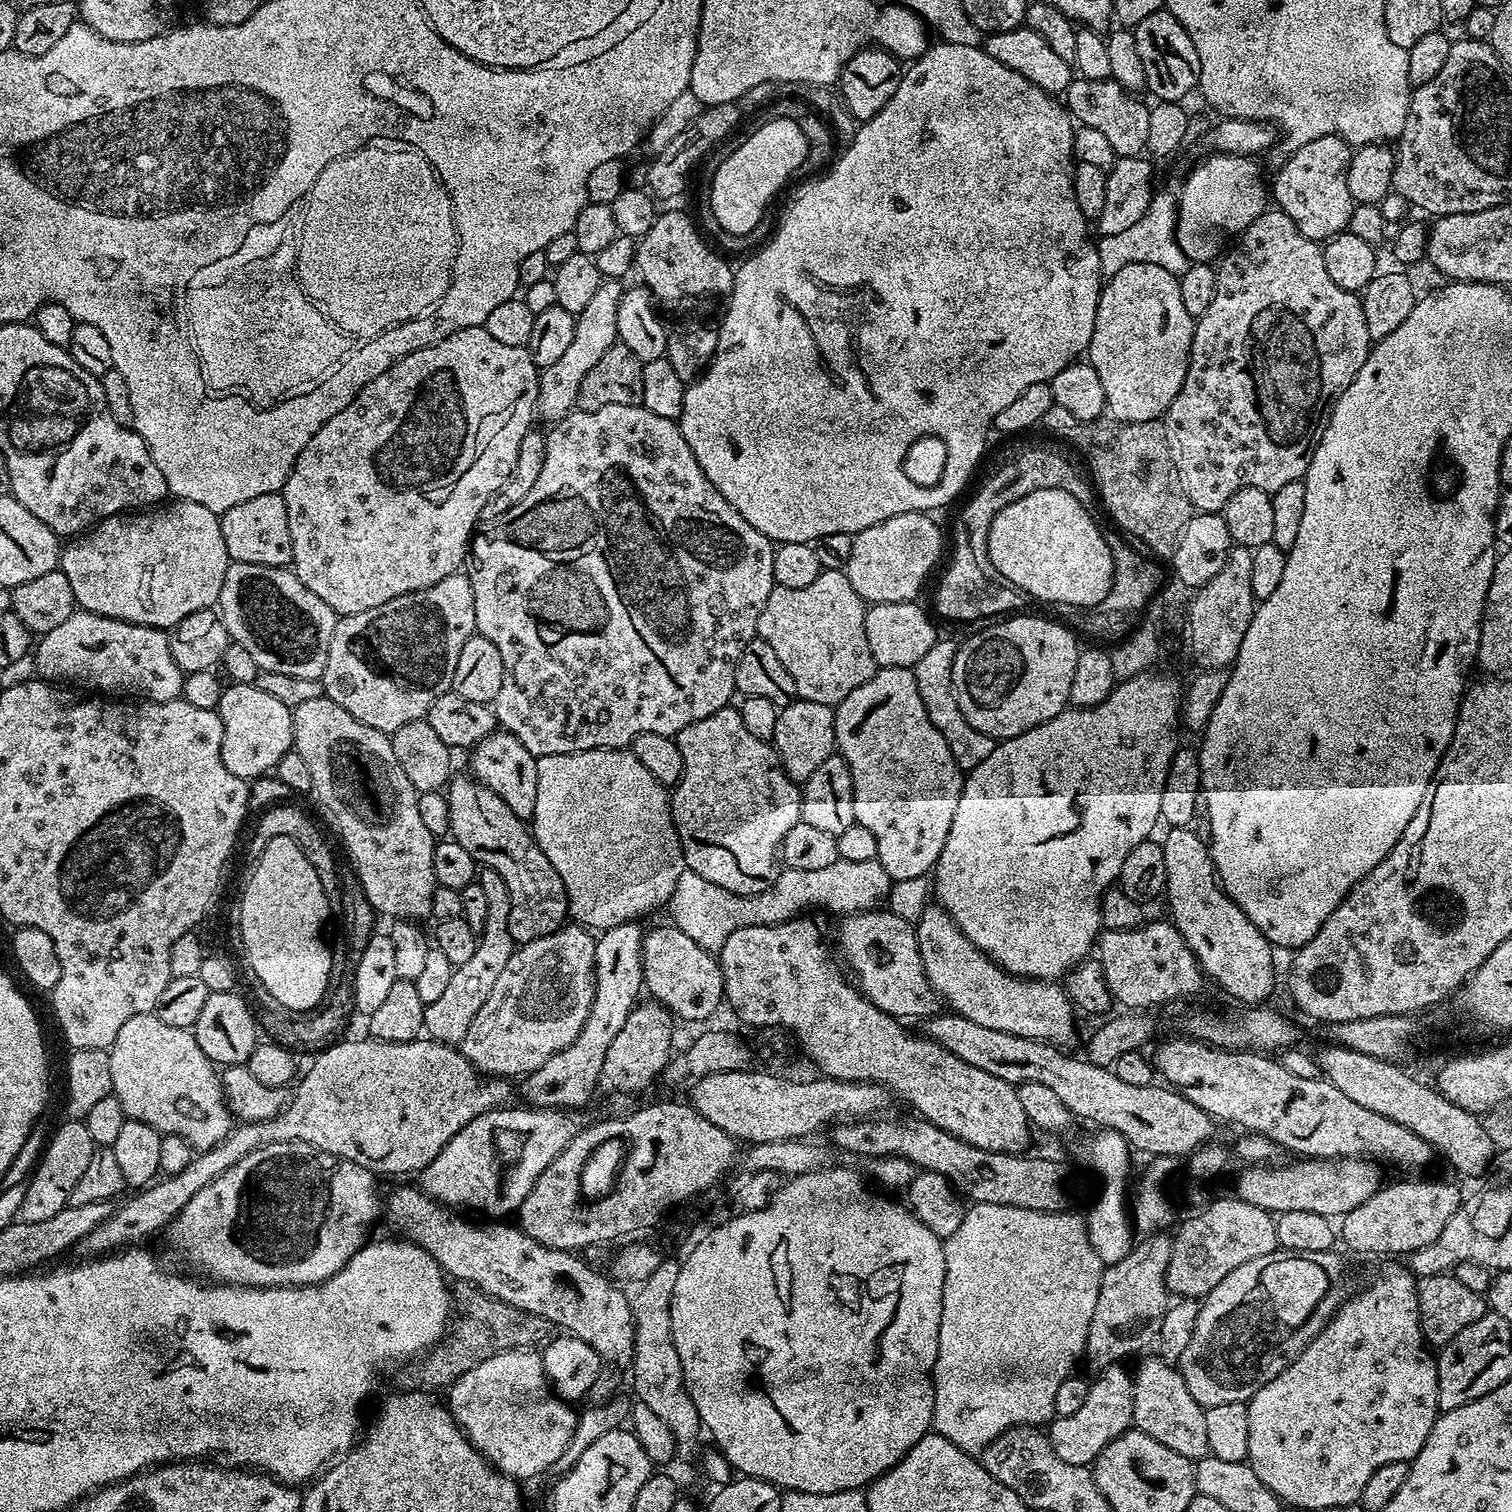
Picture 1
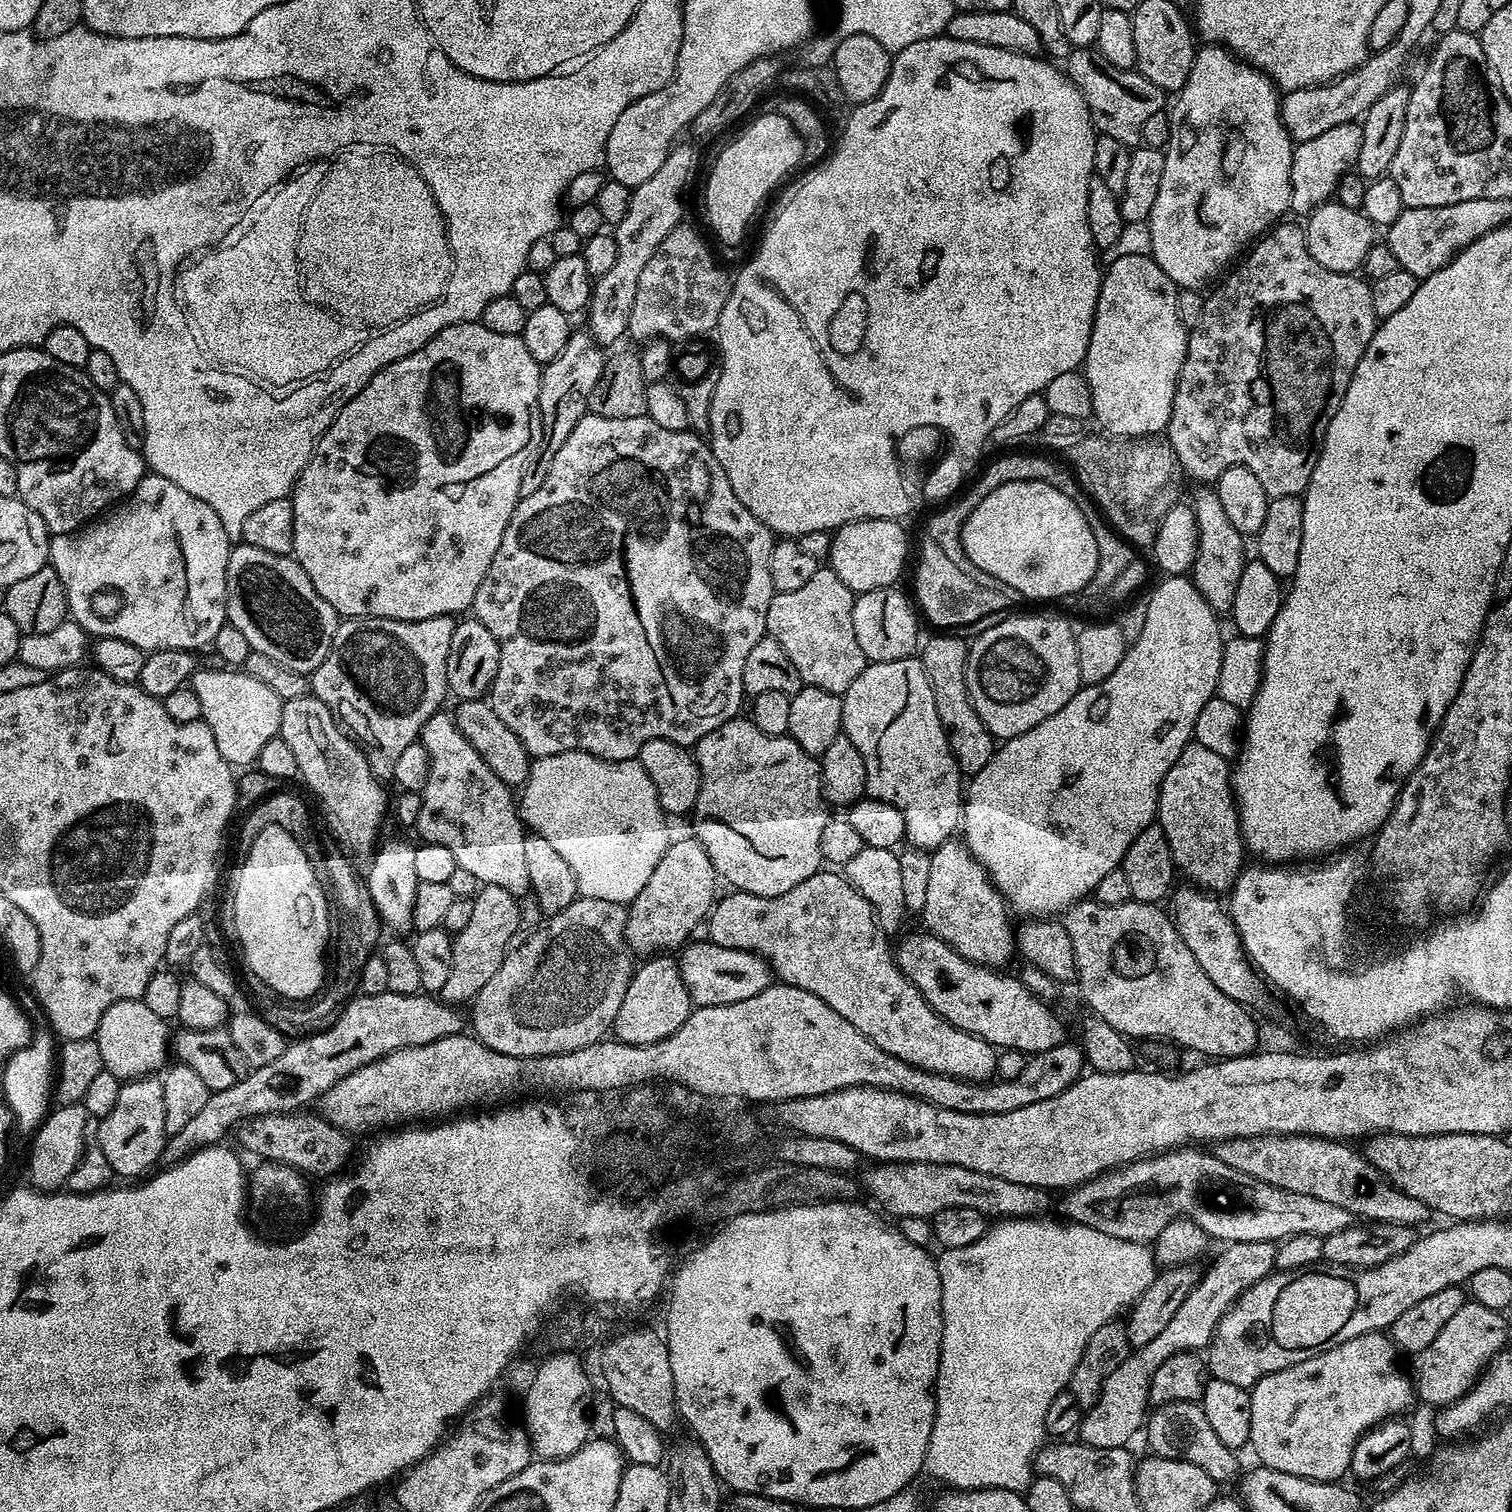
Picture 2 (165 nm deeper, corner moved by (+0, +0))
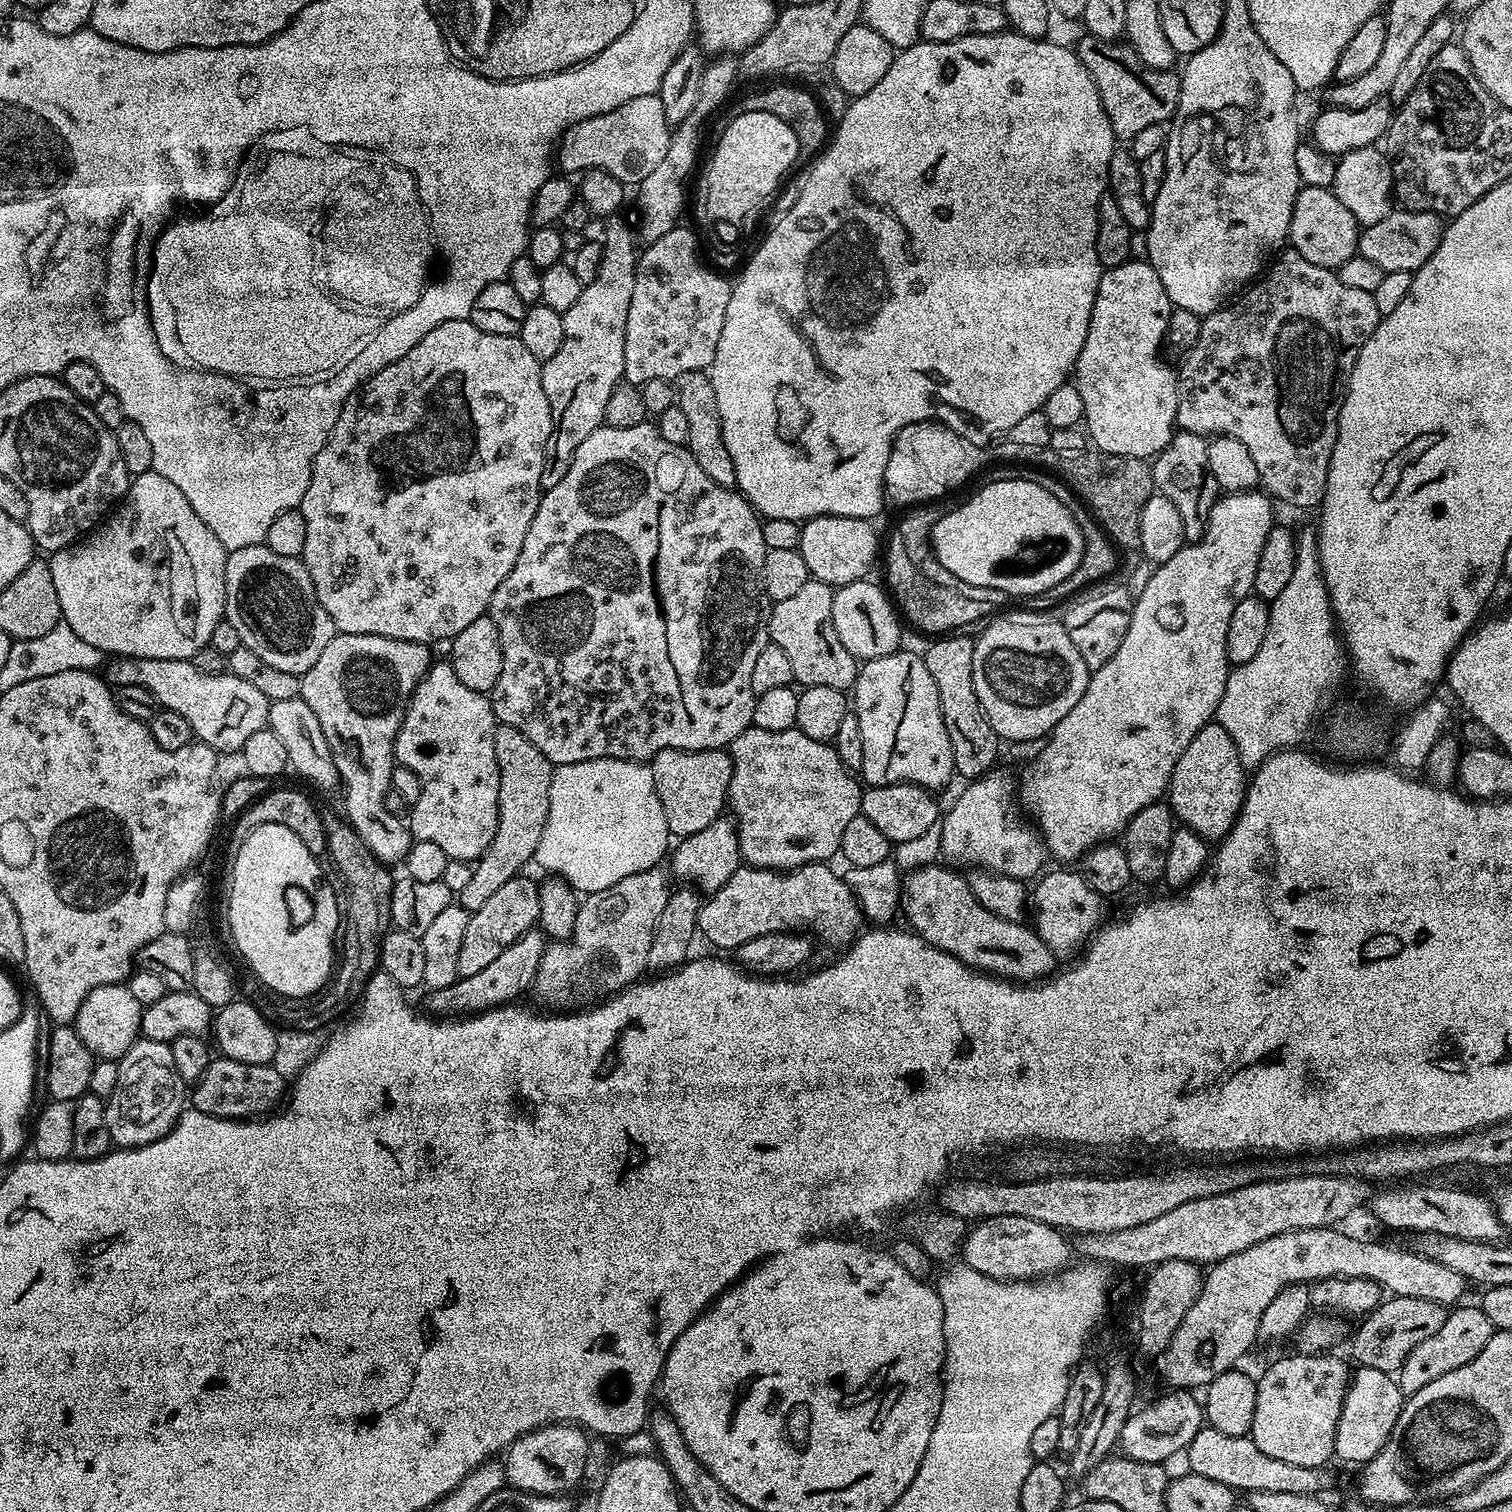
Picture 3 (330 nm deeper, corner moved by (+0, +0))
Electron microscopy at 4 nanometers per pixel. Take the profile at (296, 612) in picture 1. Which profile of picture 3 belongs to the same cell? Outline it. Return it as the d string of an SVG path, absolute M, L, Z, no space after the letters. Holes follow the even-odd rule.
M267 543L228 552L224 611L230 626L238 630L238 638L243 647L254 650L254 654L258 654L258 658L262 658L262 662L267 662L269 666L299 677L303 676L306 670L310 670L314 662L318 662L322 650L326 650L333 636L337 635L330 614L322 610L318 594L314 594L314 582L310 582L310 574L303 559L299 556L286 558L286 554L274 554L274 550L270 550Z

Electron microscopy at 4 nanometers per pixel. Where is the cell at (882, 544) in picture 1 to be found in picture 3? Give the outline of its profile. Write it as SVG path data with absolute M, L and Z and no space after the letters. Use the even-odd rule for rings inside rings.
M815 516L813 520L803 521L798 550L802 554L802 562L806 562L809 577L833 586L865 579L869 575L872 563L876 560L876 532L870 525L868 520L849 516Z

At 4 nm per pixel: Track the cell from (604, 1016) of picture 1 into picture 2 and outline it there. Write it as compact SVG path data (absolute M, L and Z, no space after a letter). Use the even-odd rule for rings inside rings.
M695 838L673 839L658 866L654 866L654 874L650 874L646 886L642 886L631 904L627 905L624 937L628 939L629 948L640 958L651 958L679 949L691 937L688 935L707 921L718 899L716 884L718 877L714 862L710 862L710 854L706 854L700 841Z

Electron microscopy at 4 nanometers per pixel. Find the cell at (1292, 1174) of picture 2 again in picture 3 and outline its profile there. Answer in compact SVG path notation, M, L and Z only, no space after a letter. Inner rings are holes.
M1420 1184L1417 1188L1404 1188L1401 1192L1380 1192L1371 1197L1370 1208L1372 1212L1388 1228L1396 1232L1416 1232L1423 1234L1433 1232L1450 1238L1462 1238L1470 1242L1486 1242L1494 1244L1505 1239L1506 1229L1500 1216L1496 1213L1496 1205L1491 1199L1478 1196L1474 1192L1467 1192L1464 1188L1434 1188L1426 1184Z

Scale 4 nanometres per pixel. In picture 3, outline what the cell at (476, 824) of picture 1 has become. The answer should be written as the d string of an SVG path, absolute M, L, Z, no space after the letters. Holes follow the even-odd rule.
M448 662L433 663L424 679L418 682L414 694L408 699L408 707L404 709L404 720L396 734L394 760L399 767L414 770L420 779L418 802L410 808L410 831L416 840L434 842L446 850L450 860L475 862L496 837L500 789L498 762L494 758L497 723L491 699L485 693L470 690L470 686L458 682L458 674L454 674Z

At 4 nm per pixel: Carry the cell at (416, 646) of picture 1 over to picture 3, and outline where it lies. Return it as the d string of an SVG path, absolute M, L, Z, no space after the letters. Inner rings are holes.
M341 632L333 636L332 641L326 646L326 650L322 650L318 662L314 662L314 666L310 666L310 670L306 670L300 677L300 699L306 702L306 706L310 706L310 710L314 710L314 715L318 718L318 726L322 726L322 734L326 734L326 742L332 751L334 758L334 766L336 773L340 775L340 784L344 788L344 812L349 824L358 834L358 838L362 838L362 842L366 842L366 846L370 850L370 854L374 854L383 864L389 866L399 865L407 856L408 851L412 849L414 837L406 827L405 821L398 816L392 816L390 810L386 810L384 799L389 788L392 787L392 769L394 767L394 753L396 751L396 734L400 729L400 723L404 720L404 709L408 707L408 699L414 694L414 690L418 686L418 682L424 679L428 669L434 663L434 657L431 656L429 645L419 644L413 640L399 640L398 638L382 638L374 634L346 634Z

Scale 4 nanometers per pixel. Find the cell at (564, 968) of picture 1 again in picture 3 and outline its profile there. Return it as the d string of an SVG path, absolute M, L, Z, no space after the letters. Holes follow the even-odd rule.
M657 866L642 870L638 874L630 874L630 878L622 878L622 882L614 882L614 886L585 895L579 901L576 921L568 938L553 939L542 954L542 962L538 966L536 980L531 987L531 991L536 992L537 998L542 1003L553 1004L556 1007L553 1009L556 1010L567 1008L580 1010L615 996L616 993L629 988L643 977L640 975L648 968L650 942L654 938L658 918L670 895L670 887L668 888L670 876L665 869L665 873L662 869L663 867Z

